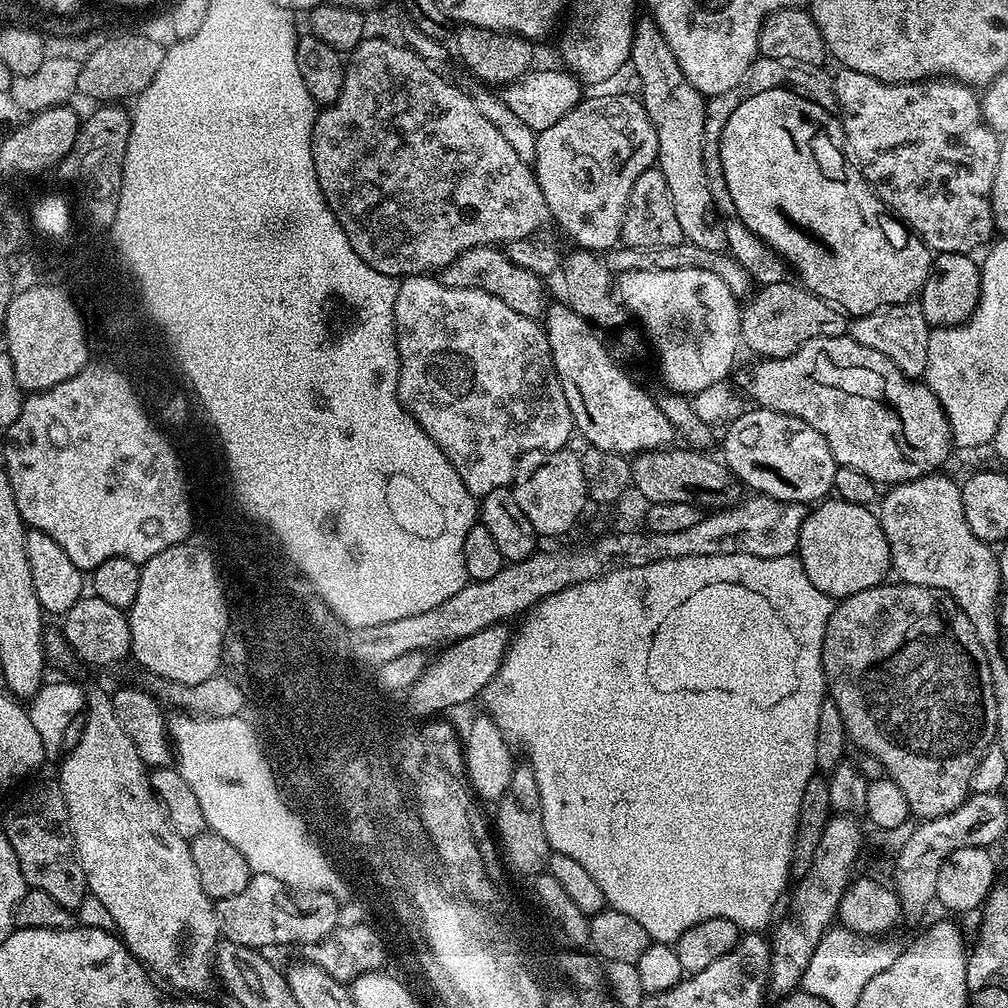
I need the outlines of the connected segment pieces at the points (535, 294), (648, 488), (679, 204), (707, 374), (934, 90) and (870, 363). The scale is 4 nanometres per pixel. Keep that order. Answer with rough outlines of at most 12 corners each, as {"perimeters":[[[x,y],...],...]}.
{"perimeters":[[[496,246],[440,269],[451,288],[486,290],[518,314],[546,312],[545,281]],[[689,448],[632,461],[632,485],[651,504],[710,510],[732,501],[727,465]],[[651,18],[630,68],[658,134],[685,240],[725,251],[730,232],[702,166],[706,98]],[[625,272],[671,391],[729,379],[742,308],[718,274]],[[840,68],[848,159],[933,253],[993,239],[979,95]],[[848,334],[748,376],[839,467],[883,482],[954,448],[927,383]]]}

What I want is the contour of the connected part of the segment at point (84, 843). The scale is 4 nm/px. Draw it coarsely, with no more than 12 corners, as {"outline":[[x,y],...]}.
{"outline":[[87,689],[66,798],[89,893],[176,994],[222,940],[190,843]]}

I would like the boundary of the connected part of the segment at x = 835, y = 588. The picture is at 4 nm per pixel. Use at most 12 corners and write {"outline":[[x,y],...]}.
{"outline":[[825,499],[798,555],[822,594],[885,583],[890,546],[871,507]]}

